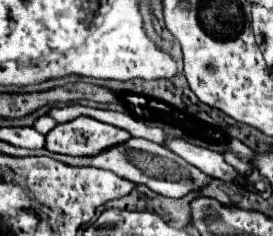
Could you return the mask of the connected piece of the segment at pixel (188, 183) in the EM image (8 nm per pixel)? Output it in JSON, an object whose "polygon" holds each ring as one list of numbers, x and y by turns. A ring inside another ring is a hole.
{"polygon":[[131,138,129,142,113,146,93,158,73,158,73,156,65,156,65,154,55,154,53,158,59,162,63,160,67,166,93,166,93,168,111,170,111,172,119,174,121,178,131,180,135,184,145,184,153,192,167,196,167,198,183,198,189,192,197,192,211,182,211,178,207,174,203,174,201,170,197,170,195,166,191,166,189,162,185,162,183,158,173,154,171,150,167,150,165,146,159,146,159,144,143,140,143,138]]}

